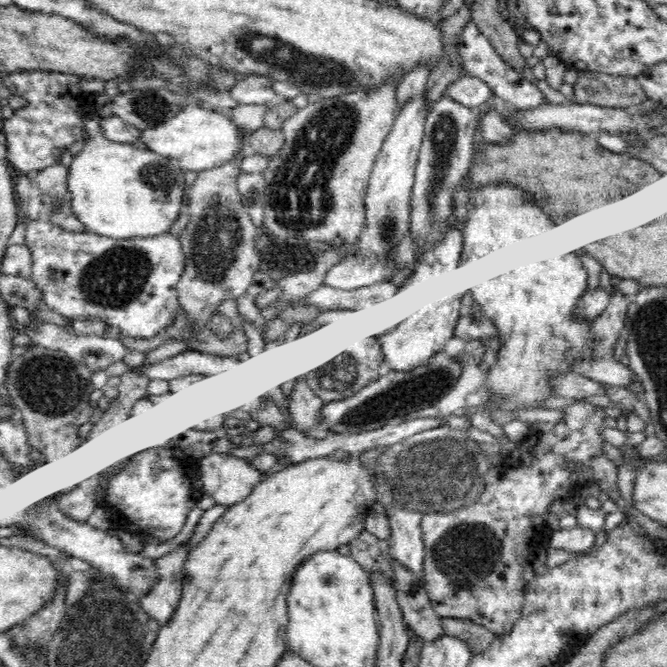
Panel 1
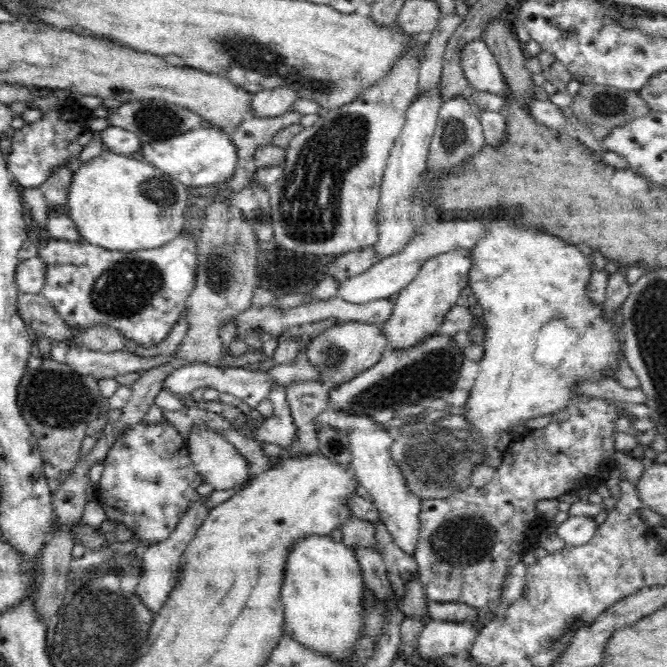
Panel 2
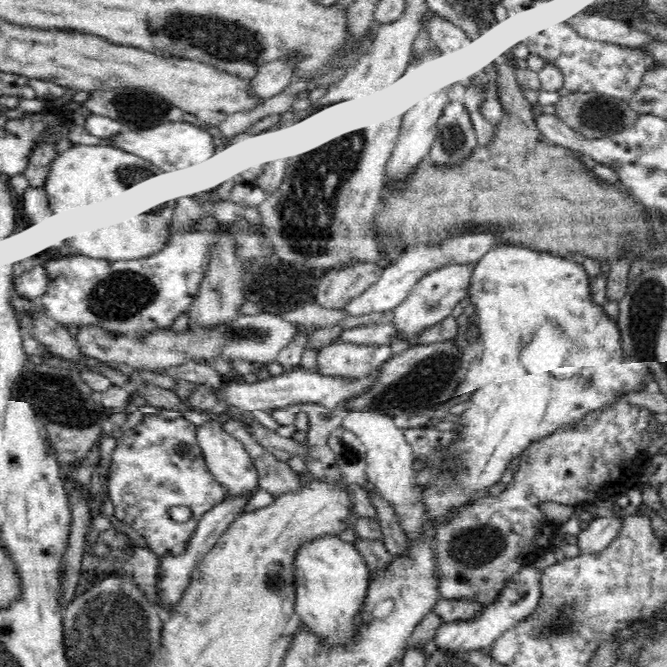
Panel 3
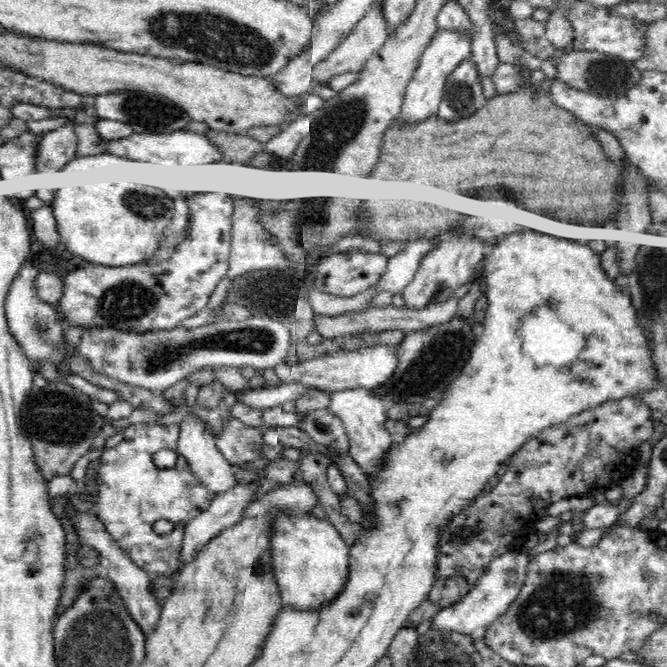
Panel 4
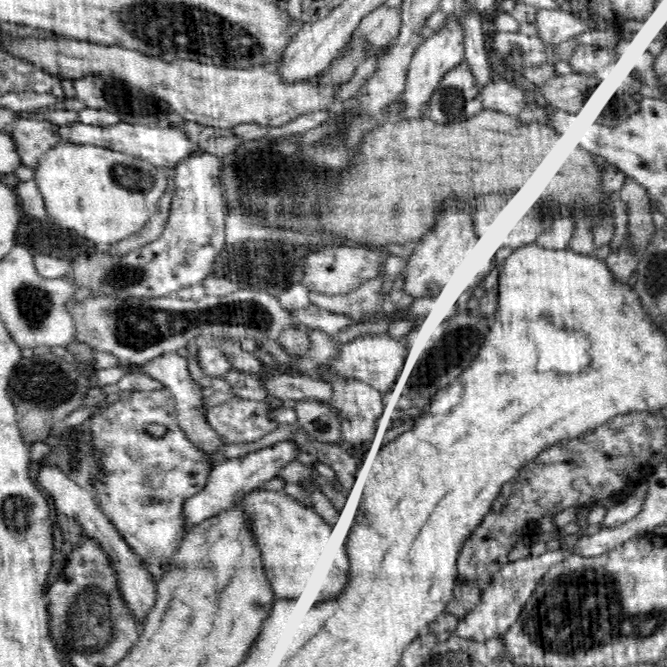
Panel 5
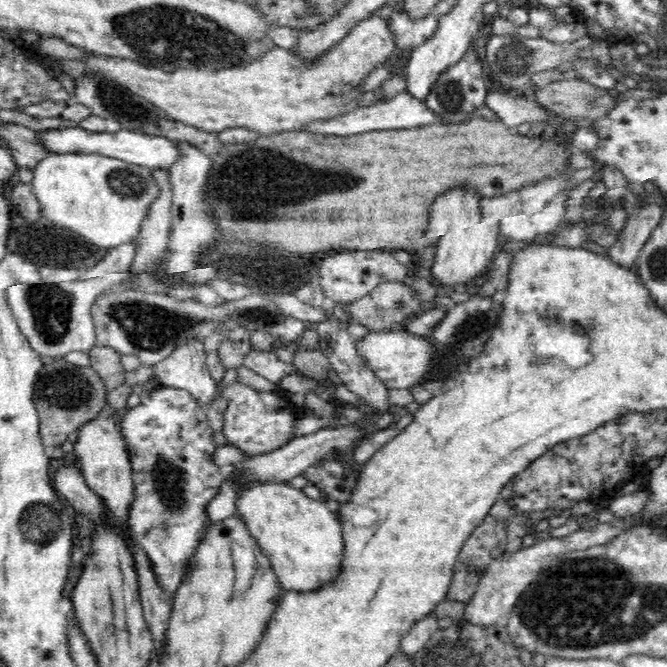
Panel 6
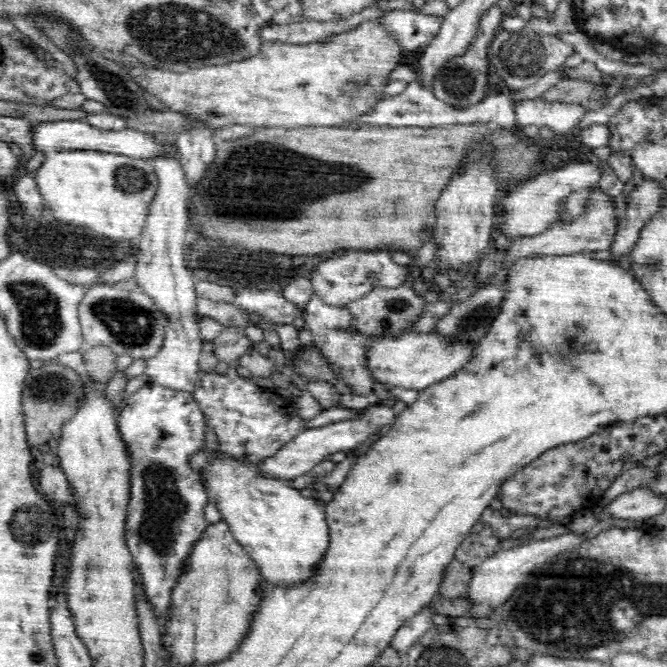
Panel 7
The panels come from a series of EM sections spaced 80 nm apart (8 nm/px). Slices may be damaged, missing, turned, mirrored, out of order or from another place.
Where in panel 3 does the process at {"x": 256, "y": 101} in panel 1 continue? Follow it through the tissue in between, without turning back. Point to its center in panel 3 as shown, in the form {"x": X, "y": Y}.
{"x": 275, "y": 78}

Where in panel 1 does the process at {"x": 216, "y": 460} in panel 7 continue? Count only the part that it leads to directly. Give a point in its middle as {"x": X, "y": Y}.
{"x": 332, "y": 610}

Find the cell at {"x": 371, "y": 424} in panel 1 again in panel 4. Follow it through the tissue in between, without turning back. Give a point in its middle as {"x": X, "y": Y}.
{"x": 430, "y": 361}

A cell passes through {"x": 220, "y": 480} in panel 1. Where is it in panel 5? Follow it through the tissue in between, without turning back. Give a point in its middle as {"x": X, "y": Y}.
{"x": 173, "y": 370}

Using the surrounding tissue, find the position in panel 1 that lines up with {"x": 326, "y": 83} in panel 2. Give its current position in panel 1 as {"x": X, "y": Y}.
{"x": 318, "y": 66}

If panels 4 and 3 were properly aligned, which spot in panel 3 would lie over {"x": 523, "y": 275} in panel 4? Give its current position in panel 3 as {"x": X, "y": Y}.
{"x": 517, "y": 293}

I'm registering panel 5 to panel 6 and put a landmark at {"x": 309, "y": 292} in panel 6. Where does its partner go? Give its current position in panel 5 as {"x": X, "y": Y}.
{"x": 293, "y": 290}

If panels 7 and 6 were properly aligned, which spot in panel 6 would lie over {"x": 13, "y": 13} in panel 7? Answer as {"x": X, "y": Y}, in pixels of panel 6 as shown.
{"x": 4, "y": 15}

